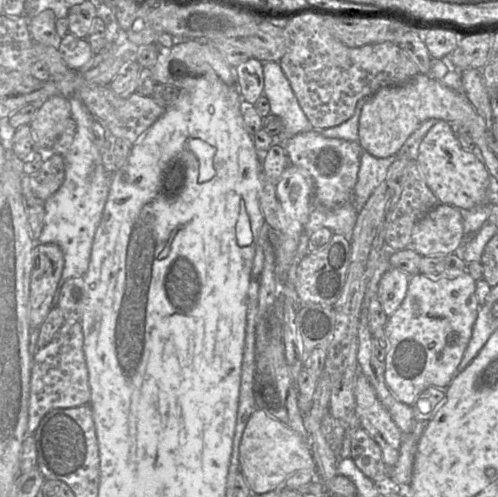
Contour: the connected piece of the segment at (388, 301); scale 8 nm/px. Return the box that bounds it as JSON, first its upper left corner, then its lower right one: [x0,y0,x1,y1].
[377,268,410,316]

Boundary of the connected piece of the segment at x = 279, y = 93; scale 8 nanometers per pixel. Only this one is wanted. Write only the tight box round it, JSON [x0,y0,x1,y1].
[263,61,314,142]

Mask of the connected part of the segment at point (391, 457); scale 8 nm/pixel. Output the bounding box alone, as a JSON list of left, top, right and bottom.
[354,373,402,468]

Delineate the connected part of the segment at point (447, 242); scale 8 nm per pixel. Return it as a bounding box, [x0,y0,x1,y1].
[411,204,465,256]

